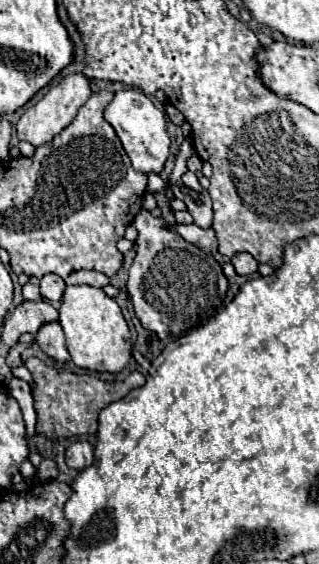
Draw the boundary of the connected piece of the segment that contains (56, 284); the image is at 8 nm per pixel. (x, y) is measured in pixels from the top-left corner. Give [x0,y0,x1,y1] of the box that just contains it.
[39,274,65,300]

